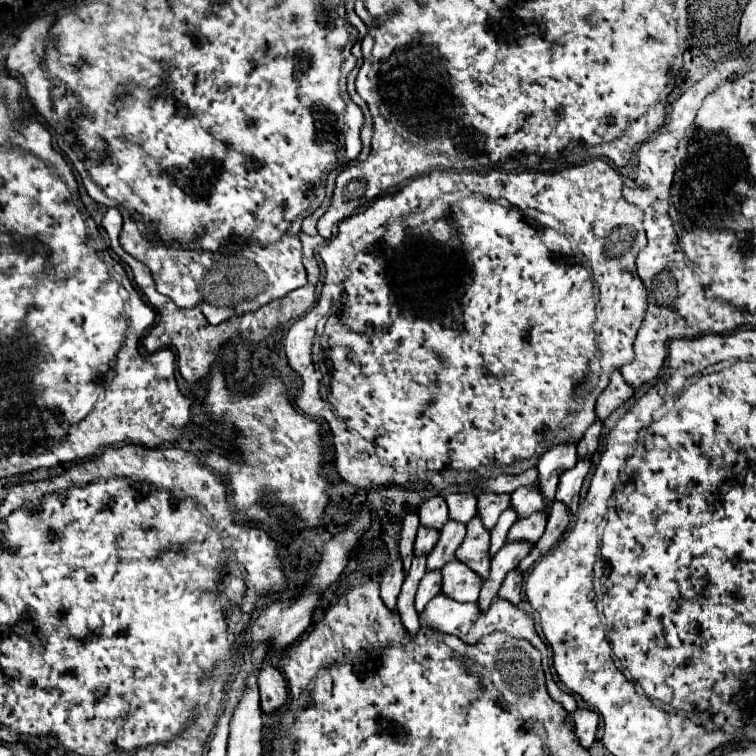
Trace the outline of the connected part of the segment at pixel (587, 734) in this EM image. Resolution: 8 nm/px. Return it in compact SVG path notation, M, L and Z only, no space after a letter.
M577 709L577 711L573 711L569 715L569 721L573 723L573 731L575 731L575 737L577 737L579 745L589 749L591 743L595 741L599 715L595 711L591 711L591 709Z

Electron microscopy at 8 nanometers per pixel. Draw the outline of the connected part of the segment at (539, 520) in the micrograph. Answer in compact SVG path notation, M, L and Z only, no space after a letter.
M537 511L527 519L515 521L515 525L509 529L507 543L529 541L531 545L535 545L539 541L539 537L543 535L543 531L545 531L545 523L547 523L547 515L543 511Z

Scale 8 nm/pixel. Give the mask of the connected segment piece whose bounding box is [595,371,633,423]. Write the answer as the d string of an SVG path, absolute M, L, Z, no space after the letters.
M619 371L613 373L609 387L599 395L595 415L603 423L613 411L617 411L629 397L633 395L633 389L623 381L623 375Z

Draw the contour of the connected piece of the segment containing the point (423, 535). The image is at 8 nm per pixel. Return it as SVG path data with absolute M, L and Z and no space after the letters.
M421 525L415 539L415 555L421 555L421 553L429 555L433 551L433 545L437 545L437 537L439 533L435 529L427 529Z

